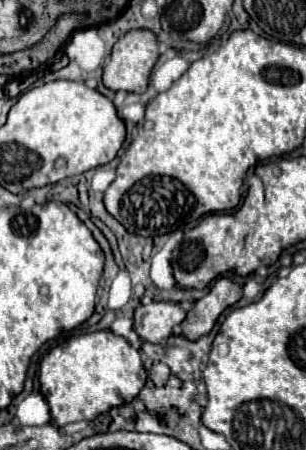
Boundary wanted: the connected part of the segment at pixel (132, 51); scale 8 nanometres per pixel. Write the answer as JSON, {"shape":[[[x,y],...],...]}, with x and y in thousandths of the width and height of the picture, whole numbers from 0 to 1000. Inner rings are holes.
{"shape":[[[422,67],[395,80],[363,116],[356,138],[337,147],[337,187],[363,200],[415,204],[474,204],[487,191],[487,164],[520,129],[520,93],[493,67]]]}

